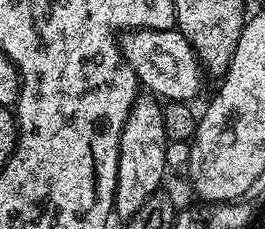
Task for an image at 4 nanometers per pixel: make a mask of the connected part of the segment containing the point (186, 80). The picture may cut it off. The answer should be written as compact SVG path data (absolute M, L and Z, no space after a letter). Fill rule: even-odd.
M142 29L127 31L120 40L124 59L130 64L141 85L165 101L193 101L204 80L200 62L189 41L179 30Z

